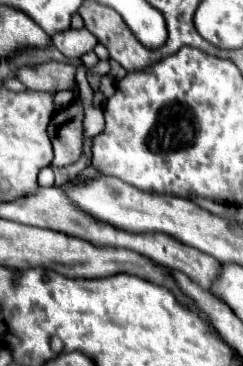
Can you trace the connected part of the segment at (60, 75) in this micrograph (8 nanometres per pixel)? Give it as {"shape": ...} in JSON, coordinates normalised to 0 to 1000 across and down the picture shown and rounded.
{"shape":[[[198,169],[181,180],[148,186],[91,186],[74,197],[74,213],[91,230],[107,230],[123,246],[156,251],[296,249],[305,232],[296,219],[309,210],[309,183],[288,175],[239,175],[239,169]]]}

